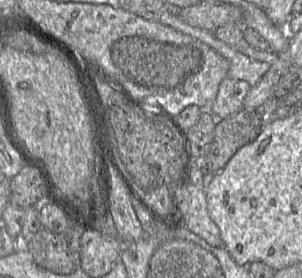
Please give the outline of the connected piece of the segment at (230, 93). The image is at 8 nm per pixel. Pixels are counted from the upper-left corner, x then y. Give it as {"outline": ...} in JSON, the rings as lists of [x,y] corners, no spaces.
{"outline":[[[225,77],[221,81],[217,95],[208,109],[218,120],[237,113],[243,108],[243,101],[251,87],[244,80]]]}

